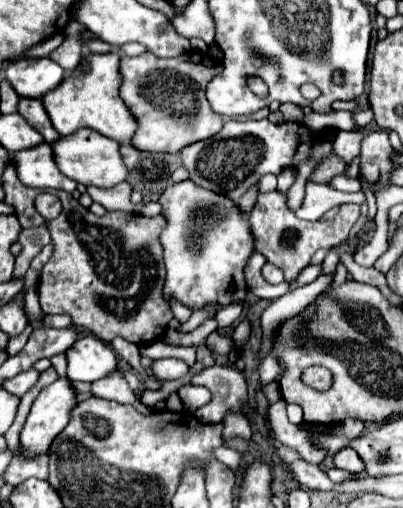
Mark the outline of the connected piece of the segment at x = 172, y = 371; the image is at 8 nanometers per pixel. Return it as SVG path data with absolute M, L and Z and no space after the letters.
M165 358L165 360L155 360L151 364L151 370L153 370L153 376L163 384L167 380L179 380L183 378L189 368L183 360L177 360L177 358Z

